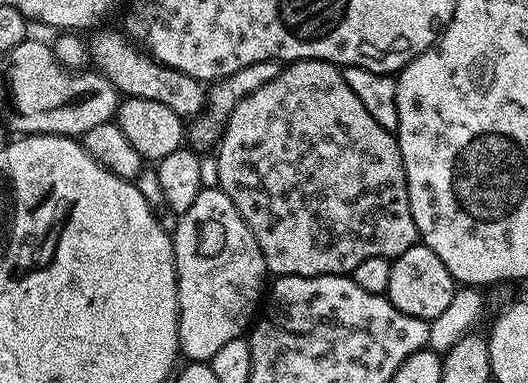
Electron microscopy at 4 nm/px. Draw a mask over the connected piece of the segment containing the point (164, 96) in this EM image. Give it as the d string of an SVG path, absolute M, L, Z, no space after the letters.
M98 30L97 36L91 39L89 43L89 54L91 63L96 70L117 86L118 92L125 97L147 97L147 101L163 101L163 105L167 105L167 109L175 109L175 113L180 115L182 120L189 121L201 114L205 109L207 102L207 87L202 80L195 77L187 77L187 73L179 73L179 69L171 69L167 65L163 65L159 61L155 61L152 55L148 55L146 51L142 51L128 35L117 31Z

